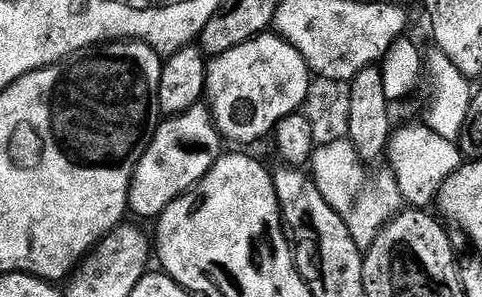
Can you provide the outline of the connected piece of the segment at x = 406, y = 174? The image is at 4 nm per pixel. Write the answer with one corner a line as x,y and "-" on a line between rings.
425,124
407,126
392,133
385,153
388,167
394,174
404,201
414,209
425,210
438,199
441,186
463,163
459,146

